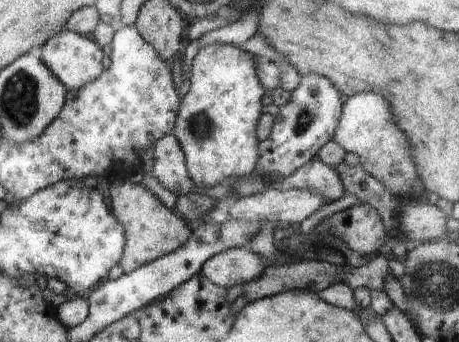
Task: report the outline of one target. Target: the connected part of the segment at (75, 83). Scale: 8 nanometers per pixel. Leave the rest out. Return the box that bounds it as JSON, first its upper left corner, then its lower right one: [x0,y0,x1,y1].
[41,28,104,90]

